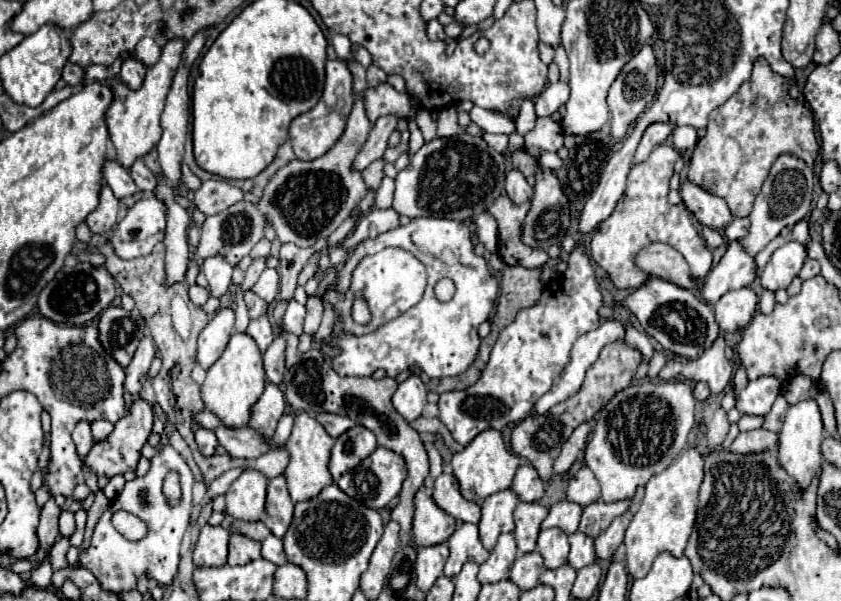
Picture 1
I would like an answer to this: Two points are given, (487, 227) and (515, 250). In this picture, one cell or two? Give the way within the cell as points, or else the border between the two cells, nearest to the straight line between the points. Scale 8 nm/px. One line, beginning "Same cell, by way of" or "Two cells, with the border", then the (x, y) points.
Two cells, with the border (489, 211), (489, 214), (491, 214), (491, 216), (493, 216), (493, 218), (496, 220), (498, 228), (497, 251), (495, 254)

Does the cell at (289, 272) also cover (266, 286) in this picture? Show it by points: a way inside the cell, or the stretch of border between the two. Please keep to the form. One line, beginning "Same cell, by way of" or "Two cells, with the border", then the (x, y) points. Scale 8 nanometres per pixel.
Two cells, with the border (276, 266), (280, 276), (277, 300)

